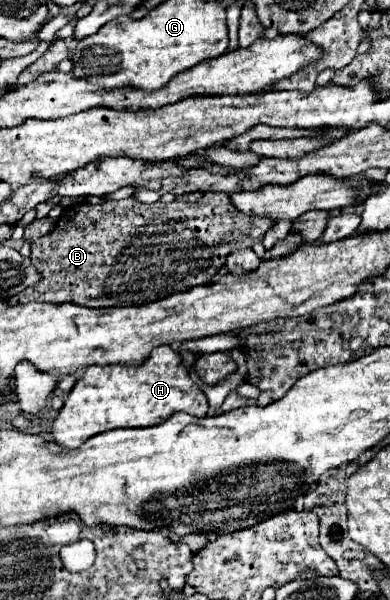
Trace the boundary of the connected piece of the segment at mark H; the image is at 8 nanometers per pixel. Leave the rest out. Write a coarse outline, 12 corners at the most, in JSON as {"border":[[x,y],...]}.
{"border":[[172,346],[88,366],[52,422],[58,446],[152,426],[208,400]]}

